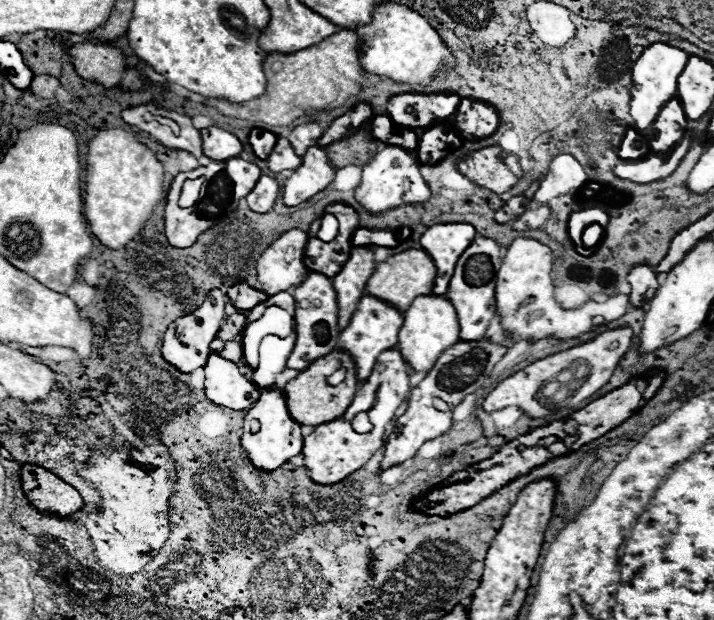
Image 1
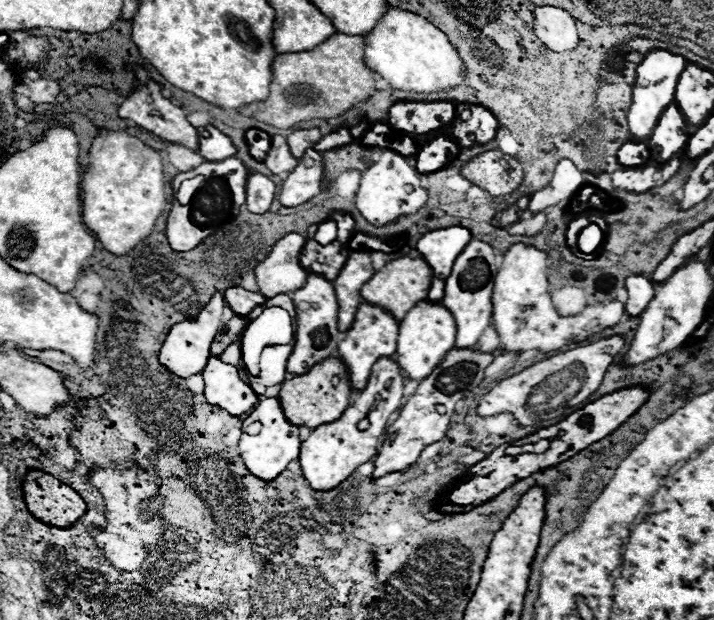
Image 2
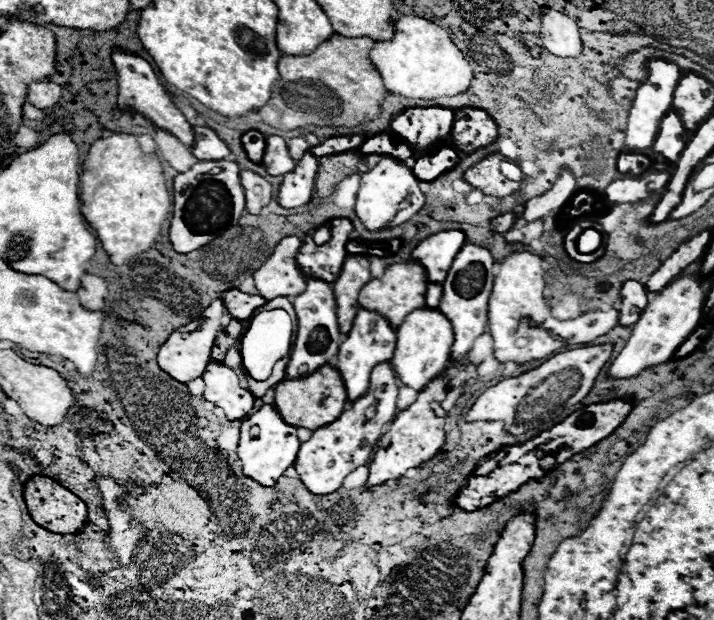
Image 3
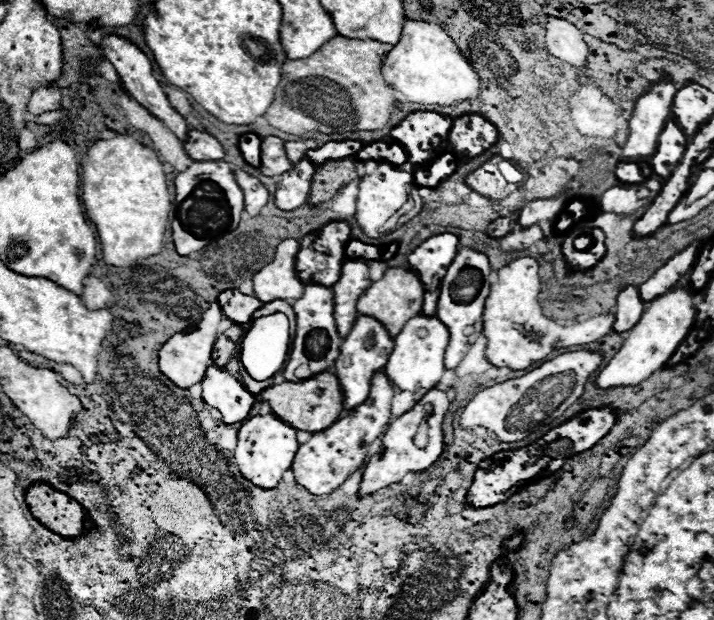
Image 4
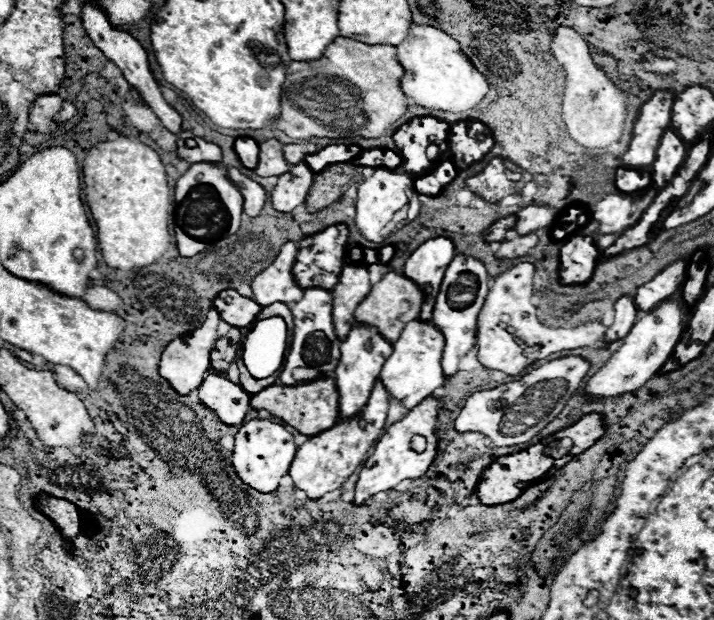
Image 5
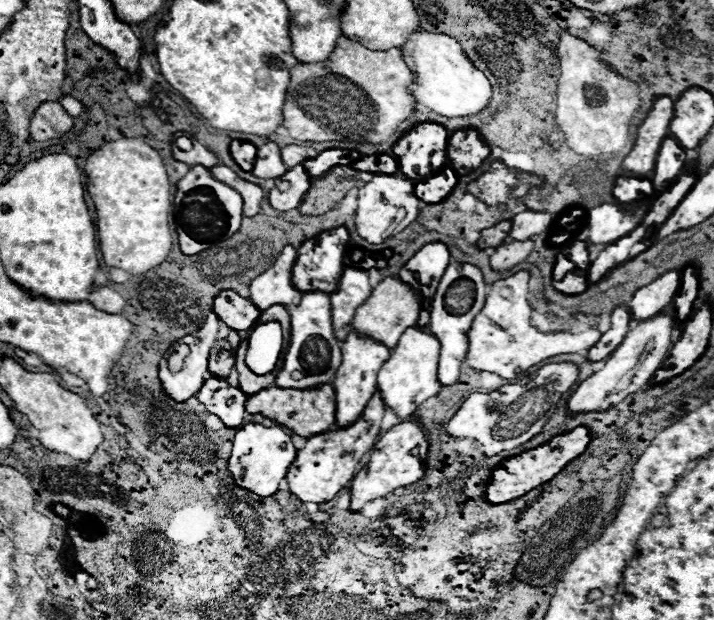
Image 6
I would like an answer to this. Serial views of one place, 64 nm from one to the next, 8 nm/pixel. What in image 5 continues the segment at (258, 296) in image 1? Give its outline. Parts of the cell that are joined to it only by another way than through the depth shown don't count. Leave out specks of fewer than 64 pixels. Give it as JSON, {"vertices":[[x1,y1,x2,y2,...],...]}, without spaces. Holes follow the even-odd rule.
{"vertices":[[222,290,216,300,214,308,218,310,220,318,234,328,246,328,256,320,256,314,262,310,254,300,240,296,236,290]]}

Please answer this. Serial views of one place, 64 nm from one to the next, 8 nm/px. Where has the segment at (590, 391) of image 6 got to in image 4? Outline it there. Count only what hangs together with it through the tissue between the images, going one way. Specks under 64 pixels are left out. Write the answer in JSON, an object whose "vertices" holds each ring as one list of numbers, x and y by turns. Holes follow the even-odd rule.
{"vertices":[[688,286,672,288,664,296,646,304,640,320,628,332,622,348,614,354,614,358,608,362,608,366,604,366,602,372,596,376,596,380,594,380,596,388,638,386,640,382,644,382,652,372,656,372,670,360,674,350,680,346,680,342,690,332,690,328,694,324,694,316,696,316,694,294]]}

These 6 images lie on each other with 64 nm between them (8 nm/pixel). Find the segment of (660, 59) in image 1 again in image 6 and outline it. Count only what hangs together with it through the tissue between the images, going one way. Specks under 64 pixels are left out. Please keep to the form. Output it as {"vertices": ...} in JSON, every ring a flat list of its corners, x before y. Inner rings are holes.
{"vertices":[[662,96,654,102,648,118,638,126,638,136,632,152,622,162,622,172,630,176,644,176,654,170,658,148,668,136,668,126,672,122,674,102]]}

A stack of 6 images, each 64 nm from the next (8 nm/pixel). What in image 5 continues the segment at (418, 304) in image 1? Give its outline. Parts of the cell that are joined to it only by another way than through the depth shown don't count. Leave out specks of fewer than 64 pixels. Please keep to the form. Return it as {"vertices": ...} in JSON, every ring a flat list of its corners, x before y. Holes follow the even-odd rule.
{"vertices":[[414,320,414,322,406,324,400,338,392,346,394,346,394,352,384,362,378,378,382,380,382,384,388,390,390,398,402,400,402,404,408,410,412,410,424,398,428,398,436,388,440,388,444,384,442,366,440,366,442,348,444,348,444,336,442,336,440,330,436,330,436,326,432,322]]}

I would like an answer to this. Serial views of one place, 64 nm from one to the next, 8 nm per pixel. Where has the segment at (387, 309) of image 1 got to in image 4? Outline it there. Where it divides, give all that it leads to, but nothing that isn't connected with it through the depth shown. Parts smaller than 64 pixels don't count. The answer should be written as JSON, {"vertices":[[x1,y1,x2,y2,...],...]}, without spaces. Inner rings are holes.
{"vertices":[[366,316,356,318,350,334,346,336,346,340,340,346,340,360,336,360,336,366,334,366,334,374,338,376,342,396,344,396,344,400,342,400,344,410,350,412,368,398,372,376,380,368,384,368,392,348,394,348,394,340,388,336,388,332,384,330,384,326,380,322,376,322,374,318,366,318]]}

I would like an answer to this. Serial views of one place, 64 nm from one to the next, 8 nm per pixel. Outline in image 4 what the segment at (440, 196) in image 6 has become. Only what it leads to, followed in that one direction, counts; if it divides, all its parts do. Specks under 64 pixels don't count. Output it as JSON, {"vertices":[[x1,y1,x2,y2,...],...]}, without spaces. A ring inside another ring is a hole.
{"vertices":[[444,154,440,160,432,160,428,168,418,168,414,170,414,182,420,188,436,188,442,180,446,180,450,174,456,172,456,158,454,154]]}

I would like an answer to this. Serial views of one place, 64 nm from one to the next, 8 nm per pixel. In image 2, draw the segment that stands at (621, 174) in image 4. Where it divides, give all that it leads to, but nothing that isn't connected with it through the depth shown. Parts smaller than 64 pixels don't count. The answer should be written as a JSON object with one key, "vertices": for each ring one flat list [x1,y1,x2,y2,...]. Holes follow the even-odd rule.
{"vertices":[[624,142,622,148,618,150,618,162,622,166,642,166,650,160,650,152,648,152,648,144,640,144,640,142]]}

